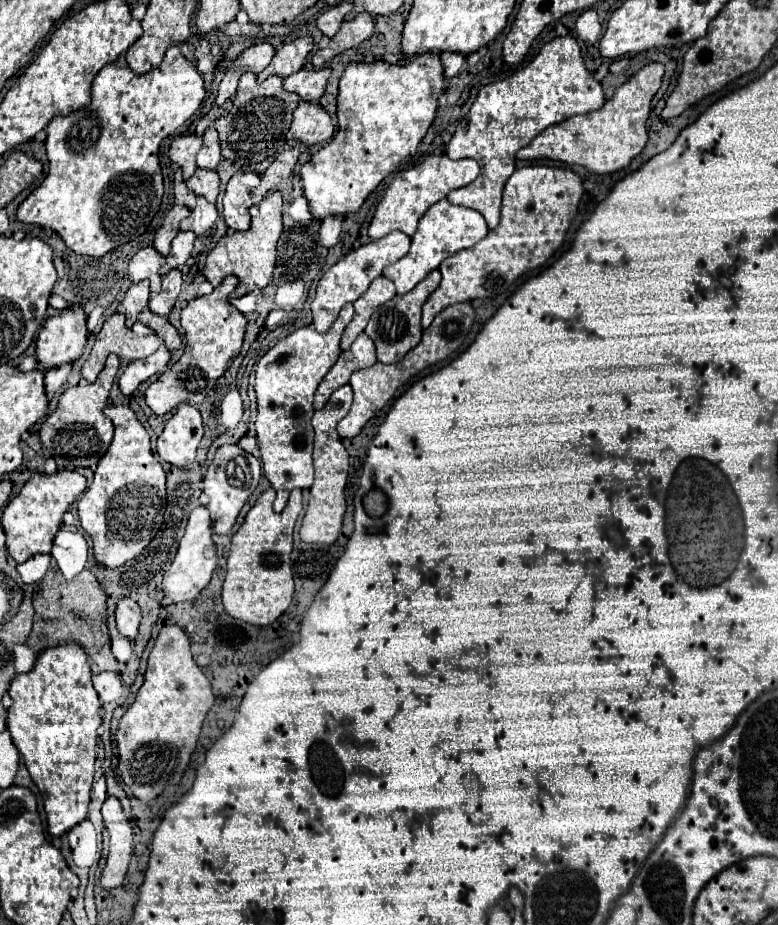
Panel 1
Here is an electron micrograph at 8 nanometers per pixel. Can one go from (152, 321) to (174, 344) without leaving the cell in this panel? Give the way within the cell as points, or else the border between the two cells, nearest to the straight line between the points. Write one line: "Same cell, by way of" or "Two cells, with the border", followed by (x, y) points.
Same cell, by way of (169, 339)

